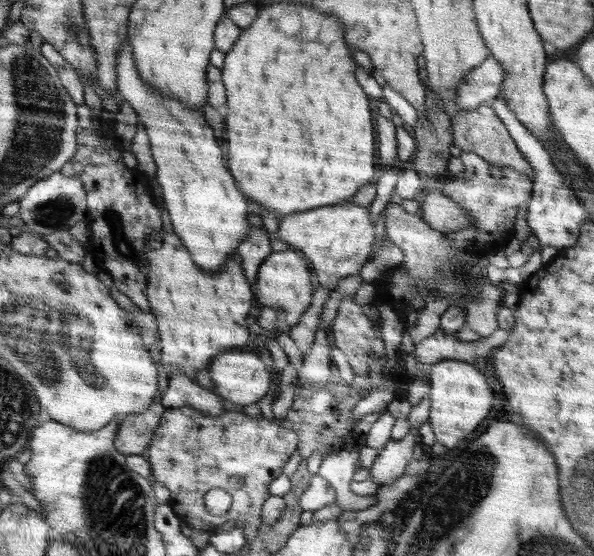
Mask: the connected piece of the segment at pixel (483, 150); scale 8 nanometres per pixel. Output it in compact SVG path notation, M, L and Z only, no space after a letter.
M486 103L480 104L472 110L457 109L451 116L451 128L453 135L453 145L459 147L462 152L474 153L480 156L490 165L498 168L512 168L513 171L520 173L530 180L534 180L532 167L528 161L520 155L515 141L510 137L506 126L496 115L496 112Z

